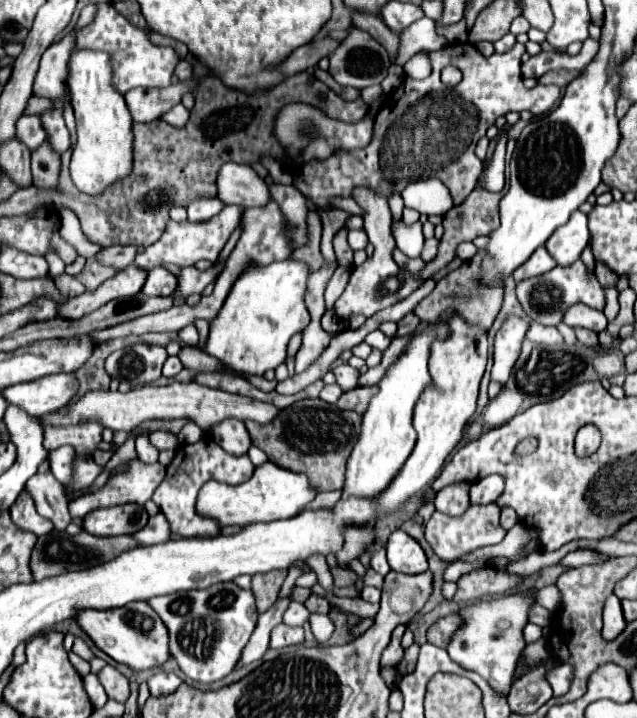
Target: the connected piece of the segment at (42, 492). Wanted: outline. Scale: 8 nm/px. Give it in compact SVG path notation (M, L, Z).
M52 472L36 474L28 480L26 490L32 494L36 502L36 512L48 520L52 520L54 528L64 532L70 524L68 514L68 498L64 494L62 484L52 476Z

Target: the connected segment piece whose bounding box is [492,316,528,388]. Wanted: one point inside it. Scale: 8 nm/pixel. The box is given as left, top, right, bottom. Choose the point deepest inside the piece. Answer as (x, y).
(508, 342)

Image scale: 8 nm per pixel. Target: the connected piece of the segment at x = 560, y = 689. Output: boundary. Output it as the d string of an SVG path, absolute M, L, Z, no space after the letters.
M562 664L560 668L554 670L554 696L564 696L572 684L574 670L568 664Z

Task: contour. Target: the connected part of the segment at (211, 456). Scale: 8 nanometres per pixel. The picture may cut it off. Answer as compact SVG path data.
M204 434L202 440L198 440L196 444L180 444L176 448L174 460L166 468L166 478L156 488L152 500L160 510L164 506L164 516L168 518L170 528L176 536L184 536L184 538L190 538L190 536L216 536L216 534L220 534L220 524L212 522L208 518L200 518L194 512L198 490L208 480L218 480L218 482L226 482L226 484L242 484L244 480L250 478L252 472L254 472L254 466L252 466L248 456L232 456L232 454L224 452L212 440L210 434Z

